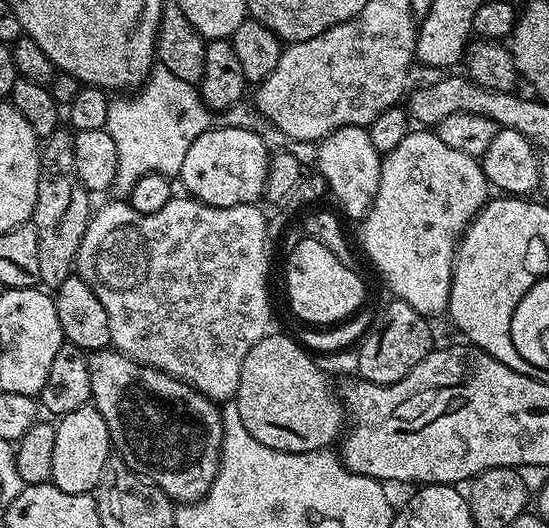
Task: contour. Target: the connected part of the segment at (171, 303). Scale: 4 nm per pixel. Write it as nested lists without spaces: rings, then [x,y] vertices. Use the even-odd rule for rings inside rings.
[[[174,196],[169,199],[167,204],[163,204],[163,208],[159,208],[159,212],[154,214],[140,214],[135,212],[135,208],[131,208],[128,201],[113,200],[117,202],[109,202],[106,206],[96,207],[95,213],[89,219],[89,227],[87,232],[83,232],[83,240],[79,244],[79,248],[75,252],[75,274],[76,277],[83,279],[84,282],[91,283],[95,296],[99,296],[99,304],[103,304],[104,310],[107,311],[107,324],[111,324],[111,346],[112,349],[118,350],[119,353],[134,358],[137,362],[142,362],[145,366],[153,366],[156,370],[162,370],[165,374],[177,379],[178,382],[184,382],[186,386],[204,394],[206,398],[221,404],[224,398],[232,399],[239,388],[239,372],[243,372],[243,360],[247,360],[247,352],[251,352],[251,348],[255,348],[255,344],[259,344],[259,340],[263,340],[266,334],[270,333],[269,326],[269,245],[271,239],[268,234],[267,214],[266,211],[260,210],[260,205],[250,204],[247,206],[232,206],[231,208],[215,208],[208,206],[198,200],[188,196]]]

